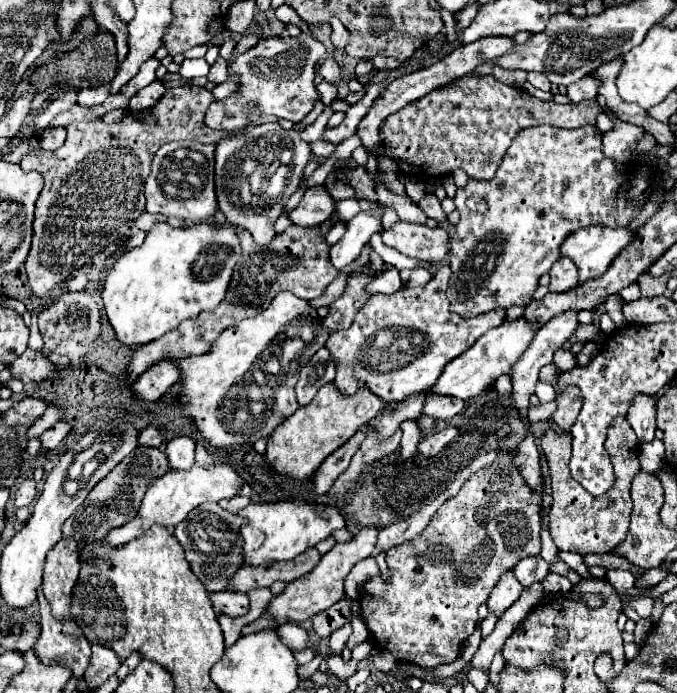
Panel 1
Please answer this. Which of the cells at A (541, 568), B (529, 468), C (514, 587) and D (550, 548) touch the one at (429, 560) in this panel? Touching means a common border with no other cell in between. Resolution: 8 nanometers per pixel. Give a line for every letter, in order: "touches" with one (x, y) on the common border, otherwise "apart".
A: touches (524, 558)
B: touches (522, 475)
C: touches (496, 583)
D: touches (540, 539)

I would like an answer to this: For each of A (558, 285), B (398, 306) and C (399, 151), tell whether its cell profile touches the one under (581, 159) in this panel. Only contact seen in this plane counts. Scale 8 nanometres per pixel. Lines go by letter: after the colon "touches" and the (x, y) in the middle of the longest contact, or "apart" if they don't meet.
A: touches (554, 263)
B: touches (450, 303)
C: touches (517, 134)

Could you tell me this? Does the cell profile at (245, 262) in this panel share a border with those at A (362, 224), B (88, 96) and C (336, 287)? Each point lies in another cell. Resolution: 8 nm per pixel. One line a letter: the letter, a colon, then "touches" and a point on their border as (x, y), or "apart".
A: touches (331, 260)
B: apart
C: touches (325, 290)

